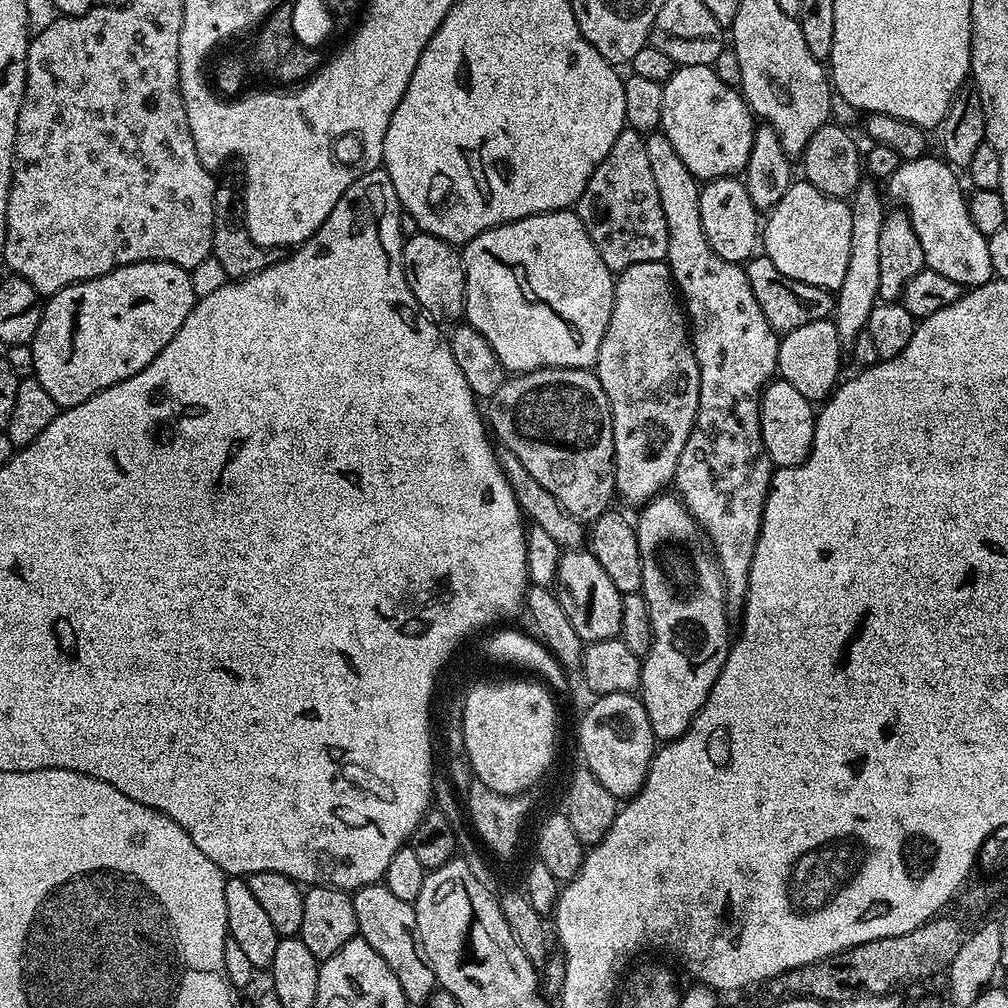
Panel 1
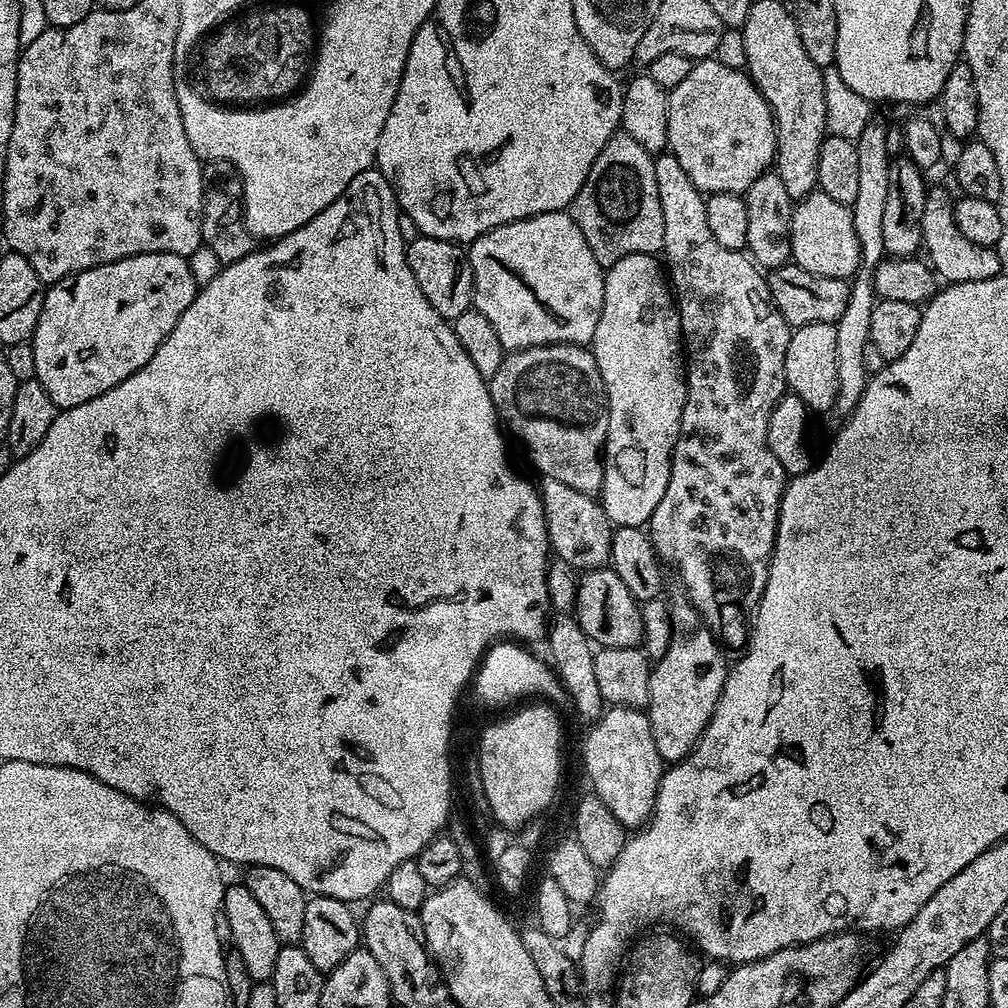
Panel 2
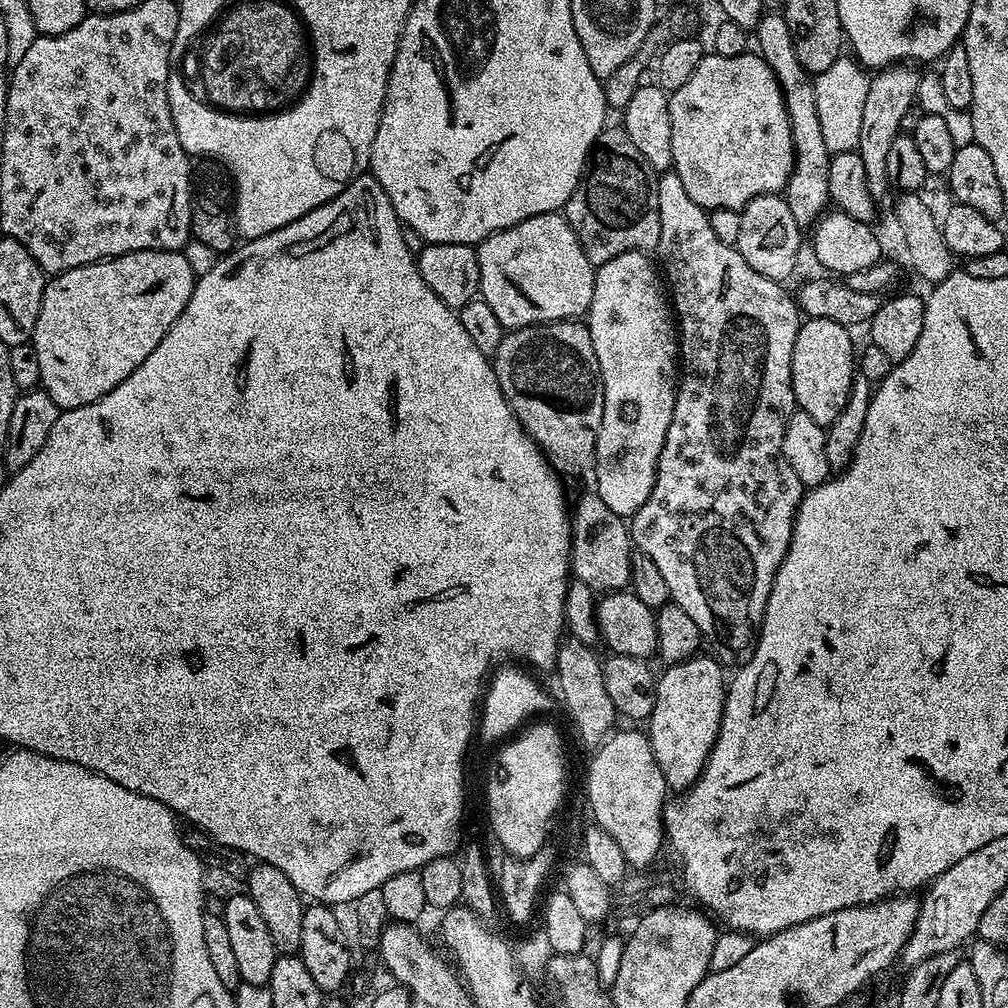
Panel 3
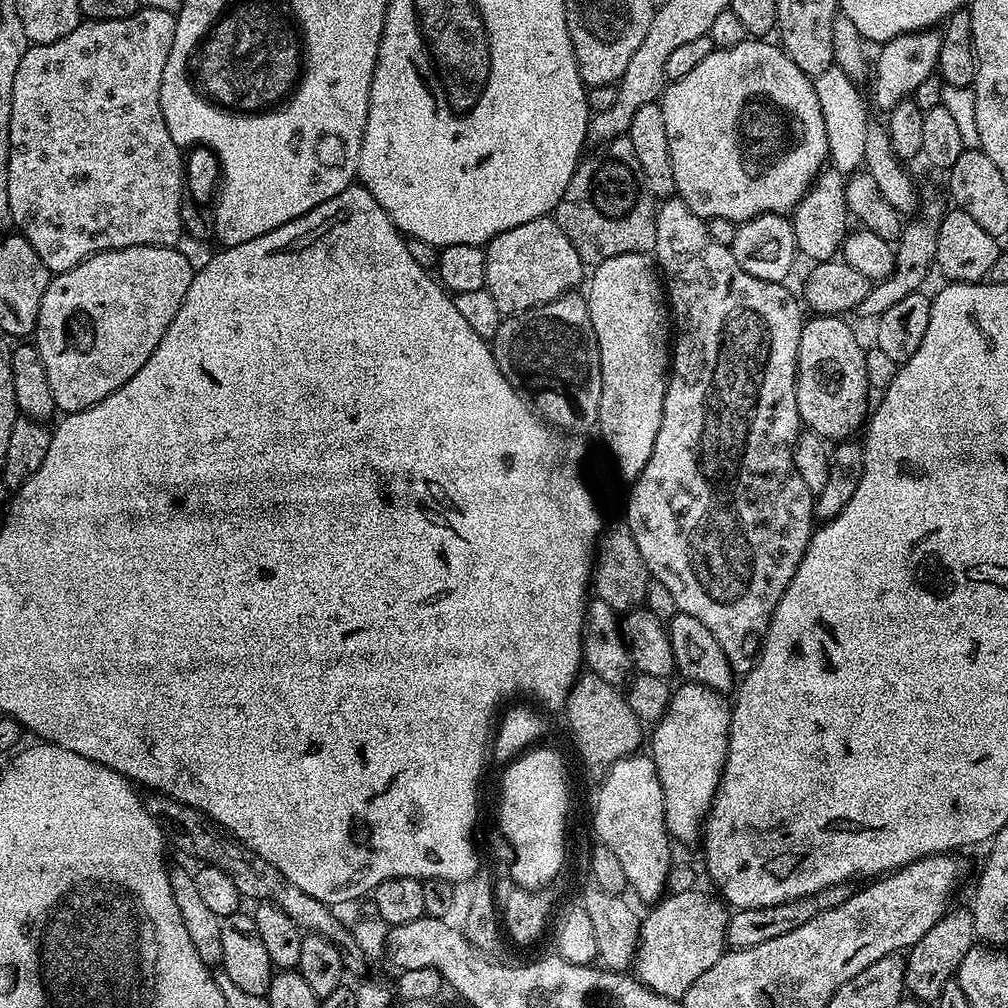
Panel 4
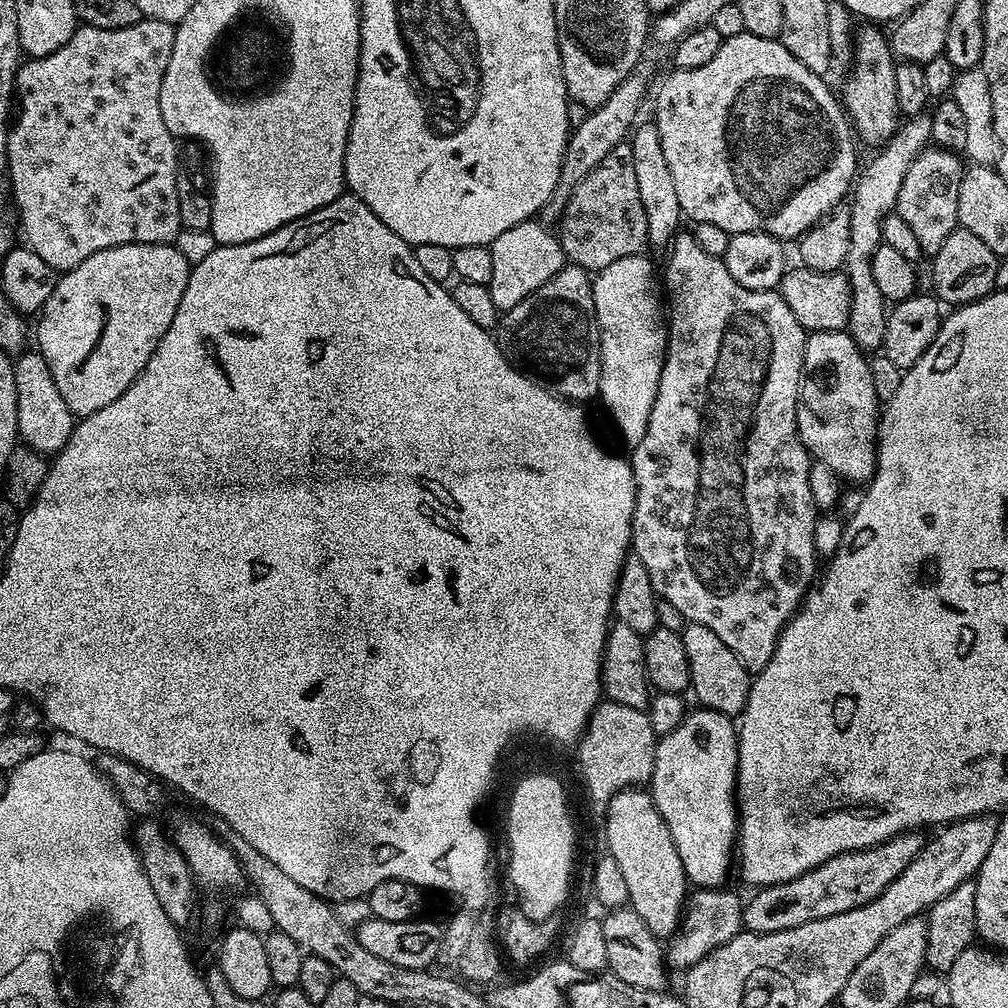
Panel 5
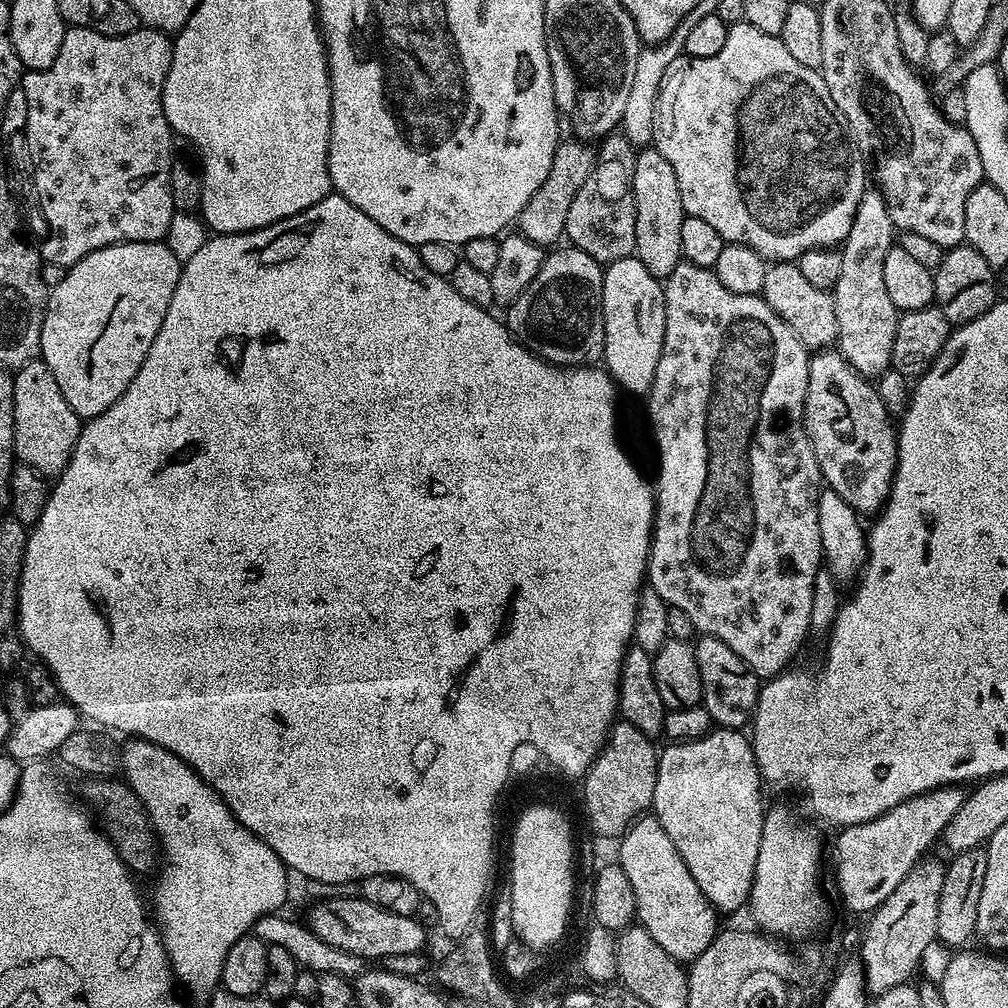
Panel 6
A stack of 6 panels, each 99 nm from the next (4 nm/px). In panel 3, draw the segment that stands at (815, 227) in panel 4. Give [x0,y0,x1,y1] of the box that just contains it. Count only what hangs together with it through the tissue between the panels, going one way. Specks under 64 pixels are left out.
[754,14,833,230]

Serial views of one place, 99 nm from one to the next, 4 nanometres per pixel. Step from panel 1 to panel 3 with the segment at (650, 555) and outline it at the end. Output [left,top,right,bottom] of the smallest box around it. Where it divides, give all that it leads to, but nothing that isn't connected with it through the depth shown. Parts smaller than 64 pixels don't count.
[646,655,726,794]

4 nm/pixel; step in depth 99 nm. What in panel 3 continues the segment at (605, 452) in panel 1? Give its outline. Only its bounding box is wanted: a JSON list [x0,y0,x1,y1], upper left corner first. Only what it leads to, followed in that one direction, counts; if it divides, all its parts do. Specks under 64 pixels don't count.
[491,319,604,477]

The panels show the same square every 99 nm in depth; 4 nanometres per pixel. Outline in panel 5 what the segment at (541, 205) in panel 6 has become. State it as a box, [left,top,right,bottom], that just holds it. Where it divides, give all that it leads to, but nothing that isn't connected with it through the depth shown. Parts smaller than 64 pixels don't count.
[538,59,656,226]

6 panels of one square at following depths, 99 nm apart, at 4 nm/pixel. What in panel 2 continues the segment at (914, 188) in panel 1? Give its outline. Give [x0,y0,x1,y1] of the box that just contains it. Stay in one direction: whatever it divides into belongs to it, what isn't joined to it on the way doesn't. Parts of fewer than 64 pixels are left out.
[922,187,1001,284]

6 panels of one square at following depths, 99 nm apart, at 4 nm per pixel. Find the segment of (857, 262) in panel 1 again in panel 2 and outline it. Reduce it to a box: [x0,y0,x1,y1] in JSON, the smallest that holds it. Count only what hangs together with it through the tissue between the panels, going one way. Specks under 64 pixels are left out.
[834,122,892,418]

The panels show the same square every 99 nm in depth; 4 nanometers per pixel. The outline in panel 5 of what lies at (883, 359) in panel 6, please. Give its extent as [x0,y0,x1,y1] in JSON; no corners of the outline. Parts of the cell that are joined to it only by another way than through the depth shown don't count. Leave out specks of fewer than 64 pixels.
[846,114,933,350]

